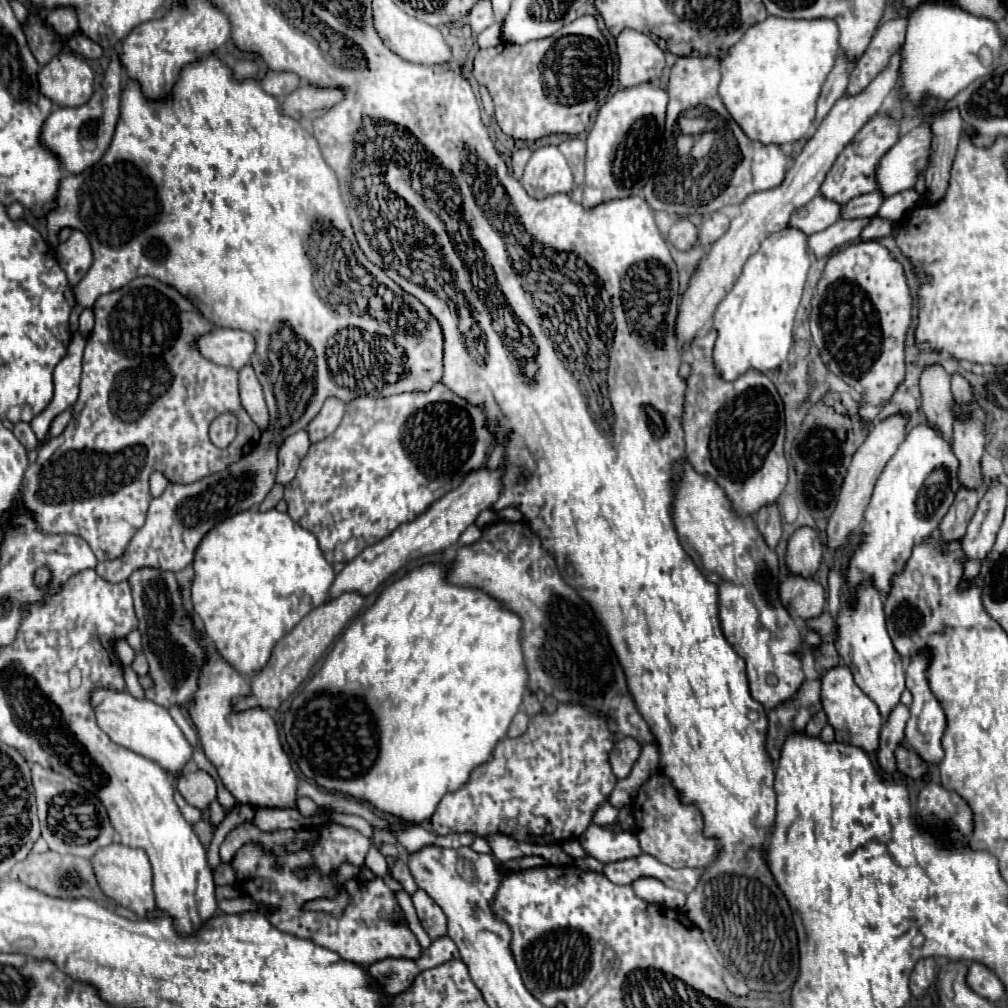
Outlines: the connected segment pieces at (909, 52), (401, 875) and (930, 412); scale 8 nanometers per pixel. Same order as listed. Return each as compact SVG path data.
M939 1L921 3L909 17L907 39L901 47L899 99L915 109L921 109L931 97L943 101L953 99L977 77L987 75L987 67L979 59L981 47L989 47L997 61L1003 49L1003 37L997 31L997 23L973 17L957 5Z
M397 859L397 863L393 865L393 869L389 871L401 885L403 885L403 889L409 893L409 895L413 895L415 891L417 891L417 885L415 885L415 881L413 881L413 877L411 877L411 873L409 873L409 869L405 867L407 863L403 861L403 859Z
M931 365L921 373L921 395L923 413L927 421L951 443L953 415L951 415L951 379L939 365Z

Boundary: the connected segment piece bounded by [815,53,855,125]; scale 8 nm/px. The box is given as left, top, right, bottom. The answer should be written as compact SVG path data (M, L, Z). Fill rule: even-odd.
M843 53L837 57L835 67L827 75L827 79L825 79L823 87L821 87L821 95L817 99L815 125L819 125L825 119L825 115L831 111L833 103L843 97L845 87L847 87L847 79L849 79L849 73L853 71L853 67L855 67L855 61L849 61Z

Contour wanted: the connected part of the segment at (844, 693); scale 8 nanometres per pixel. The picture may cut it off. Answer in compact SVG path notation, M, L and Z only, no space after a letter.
M847 665L831 667L819 677L819 681L821 681L821 705L827 715L827 723L835 729L835 741L851 743L867 753L875 751L879 747L879 729L883 725L883 719L879 715L877 705L853 681L851 669Z

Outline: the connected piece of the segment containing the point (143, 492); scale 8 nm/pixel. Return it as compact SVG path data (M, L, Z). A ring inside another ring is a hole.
M137 277L131 283L127 283L125 287L111 291L107 295L101 295L95 305L93 305L93 313L95 313L95 329L91 331L89 339L87 339L87 347L85 347L85 357L83 357L83 375L81 375L81 393L77 403L73 405L73 419L69 423L69 427L59 435L59 437L51 437L45 445L39 447L39 455L37 461L25 471L25 485L23 485L23 505L27 509L31 509L35 513L35 519L39 521L39 525L43 525L43 531L47 533L69 533L69 535L81 535L91 549L95 551L97 561L107 561L107 559L117 559L127 551L127 543L133 539L135 531L139 531L139 527L143 527L145 523L145 515L147 515L147 507L151 501L149 495L149 475L153 471L161 471L161 473L173 473L173 483L179 485L189 485L195 483L199 479L203 479L205 475L213 475L219 473L223 469L227 469L231 463L239 461L245 453L249 453L253 449L253 443L259 441L261 431L257 429L257 425L251 421L251 417L245 413L245 409L239 403L239 389L237 389L237 371L231 367L223 367L217 365L213 361L203 359L195 349L193 343L199 335L207 333L211 329L211 325L207 323L207 319L193 307L191 301L187 301L177 289L153 279L153 277ZM225 411L233 411L239 419L239 429L237 429L237 437L235 441L227 447L227 449L217 449L211 441L209 441L209 423L225 413Z

